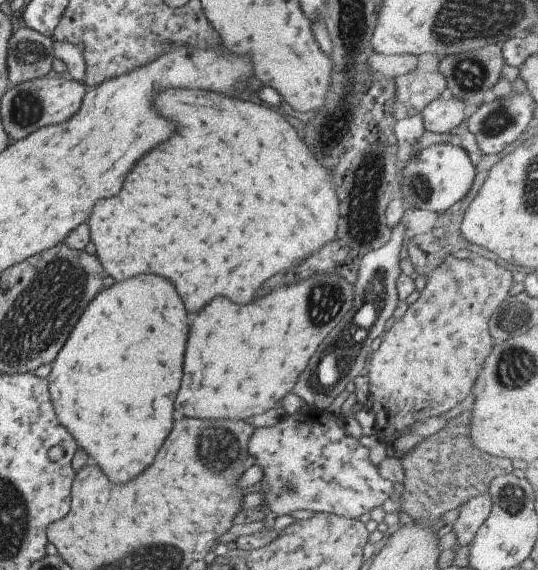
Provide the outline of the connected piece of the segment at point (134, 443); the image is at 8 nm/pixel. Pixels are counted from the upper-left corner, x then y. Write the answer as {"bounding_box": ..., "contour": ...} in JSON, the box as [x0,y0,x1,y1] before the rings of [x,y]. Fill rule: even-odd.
{"bounding_box":[46,274,186,482],"contour":[[[138,274],[138,278],[128,278],[102,288],[92,302],[88,302],[72,334],[50,363],[52,370],[46,380],[56,418],[112,482],[126,482],[140,474],[154,460],[154,454],[170,432],[186,334],[186,310],[174,286],[170,286],[166,278]]]}

